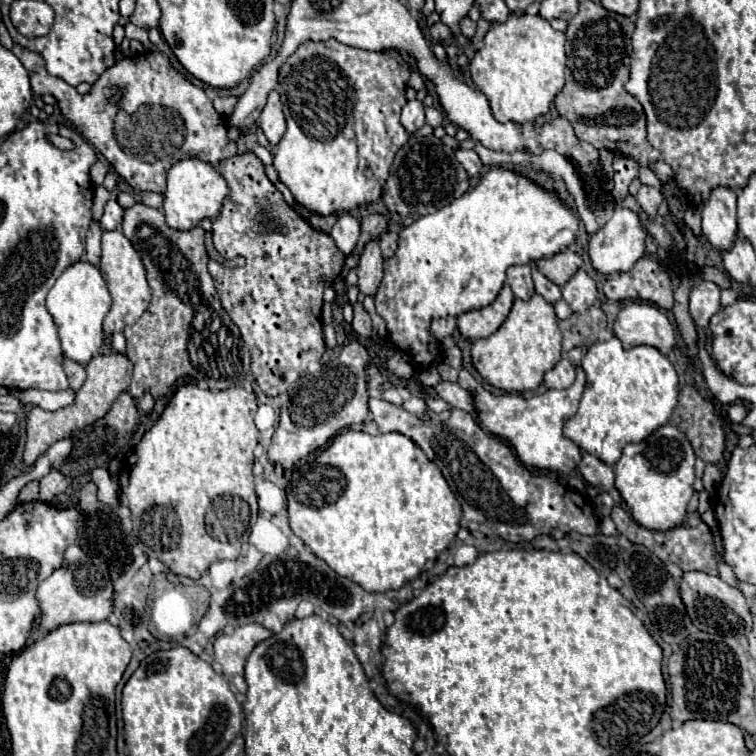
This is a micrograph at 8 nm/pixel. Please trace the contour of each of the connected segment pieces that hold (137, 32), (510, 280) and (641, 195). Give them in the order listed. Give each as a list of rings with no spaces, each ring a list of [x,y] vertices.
[[[131,22],[127,23],[124,28],[125,36],[129,40],[138,40],[143,44],[145,50],[149,50],[149,52],[158,52],[157,47],[150,42],[147,30],[138,27]]]
[[[527,264],[511,266],[507,270],[507,284],[511,286],[513,294],[521,300],[529,300],[535,294],[533,280],[531,280],[531,268]]]
[[[641,184],[639,192],[637,192],[637,202],[641,204],[641,208],[647,212],[649,218],[655,218],[657,216],[657,208],[663,200],[663,194],[655,188],[655,186],[647,186],[647,184]]]

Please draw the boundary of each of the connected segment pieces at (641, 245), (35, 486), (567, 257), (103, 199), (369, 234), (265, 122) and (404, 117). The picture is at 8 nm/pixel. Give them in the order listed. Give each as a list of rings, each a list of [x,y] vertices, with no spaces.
[[[617,206],[607,224],[589,240],[589,258],[593,268],[601,274],[615,274],[633,268],[635,262],[645,254],[645,238],[647,230],[641,226],[639,214],[625,206]]]
[[[27,482],[17,496],[17,504],[19,502],[35,502],[37,498],[39,498],[39,482]]]
[[[561,250],[549,258],[537,260],[539,272],[559,286],[563,286],[581,266],[583,266],[583,256],[575,250]]]
[[[97,186],[94,188],[92,207],[93,220],[99,221],[100,217],[103,214],[104,206],[109,199],[110,193],[103,186]]]
[[[369,214],[361,220],[361,233],[359,236],[359,242],[357,242],[357,248],[353,250],[351,256],[359,256],[362,254],[365,244],[371,240],[371,238],[377,238],[381,232],[385,232],[387,228],[387,218],[381,216],[381,214]]]
[[[275,90],[269,92],[267,104],[259,116],[259,128],[265,132],[267,140],[275,146],[281,136],[285,134],[285,116],[283,116],[283,104],[279,100],[279,94]]]
[[[409,100],[401,110],[401,124],[403,128],[413,134],[417,128],[425,124],[425,108],[419,100]]]

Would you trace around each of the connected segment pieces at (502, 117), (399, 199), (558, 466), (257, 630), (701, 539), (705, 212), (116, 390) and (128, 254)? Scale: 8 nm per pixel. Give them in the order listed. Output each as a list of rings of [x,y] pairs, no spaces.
[[[509,14],[507,22],[491,22],[483,38],[483,48],[477,50],[469,68],[475,86],[487,96],[493,116],[499,122],[531,122],[549,112],[555,94],[565,86],[565,34],[551,28],[551,24],[529,14]]]
[[[411,136],[409,142],[397,152],[389,178],[385,182],[383,204],[389,212],[399,216],[423,216],[437,212],[455,198],[463,196],[469,188],[469,176],[457,162],[453,148],[445,146],[435,136]]]
[[[577,366],[577,380],[571,388],[545,390],[543,394],[535,394],[531,398],[523,398],[521,394],[509,394],[509,392],[493,394],[485,390],[475,380],[475,376],[465,368],[459,370],[459,384],[473,394],[475,412],[485,432],[501,440],[509,440],[509,446],[513,446],[517,458],[525,466],[567,474],[581,462],[581,450],[577,448],[577,444],[573,444],[569,438],[563,436],[563,424],[577,412],[585,388],[585,372],[581,366]]]
[[[245,624],[239,626],[233,634],[217,634],[215,638],[215,662],[221,666],[221,672],[229,680],[229,684],[243,694],[247,692],[243,678],[245,660],[251,650],[269,636],[271,632],[261,624]]]
[[[615,506],[611,510],[611,520],[615,522],[619,534],[627,536],[635,544],[641,544],[641,546],[649,548],[663,562],[673,562],[679,568],[683,568],[685,572],[699,570],[699,572],[707,572],[707,574],[715,574],[715,576],[719,574],[717,562],[715,562],[715,556],[713,556],[713,536],[711,536],[711,530],[709,530],[709,526],[705,522],[701,522],[695,528],[679,526],[679,528],[671,528],[667,532],[655,532],[655,530],[647,530],[641,524],[637,524],[633,520],[633,516],[623,506]]]
[[[723,186],[713,188],[701,208],[701,216],[703,234],[707,236],[707,240],[719,250],[729,250],[737,232],[735,190]]]
[[[103,354],[93,358],[87,364],[87,378],[85,384],[79,388],[79,398],[73,400],[73,404],[59,408],[55,412],[47,412],[39,406],[33,406],[27,418],[27,444],[25,444],[25,464],[33,464],[37,460],[37,456],[41,456],[51,444],[55,444],[61,438],[71,436],[77,430],[83,430],[85,426],[93,424],[95,420],[103,418],[109,408],[113,406],[113,402],[117,400],[117,396],[125,390],[129,390],[131,384],[131,372],[133,372],[133,364],[129,364],[127,354]]]
[[[117,230],[103,232],[101,246],[103,246],[103,252],[101,252],[99,268],[103,274],[103,280],[107,282],[111,298],[113,298],[111,310],[103,322],[103,330],[107,334],[113,334],[113,332],[121,332],[127,324],[133,324],[141,318],[141,314],[149,306],[151,288],[145,278],[145,266],[141,262],[141,256],[137,254],[137,250],[131,246],[131,242],[121,232],[117,232]]]

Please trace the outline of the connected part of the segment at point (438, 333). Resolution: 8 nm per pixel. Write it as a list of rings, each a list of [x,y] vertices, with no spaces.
[[[437,318],[437,320],[433,320],[433,324],[431,324],[431,334],[433,334],[437,340],[443,340],[445,336],[451,336],[455,328],[457,328],[457,320],[455,320],[455,318]]]

